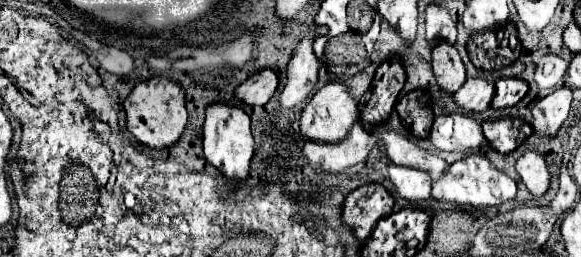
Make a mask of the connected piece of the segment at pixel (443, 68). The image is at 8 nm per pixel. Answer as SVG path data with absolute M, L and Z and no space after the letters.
M435 45L433 47L433 73L441 89L455 93L467 81L465 65L453 45Z

